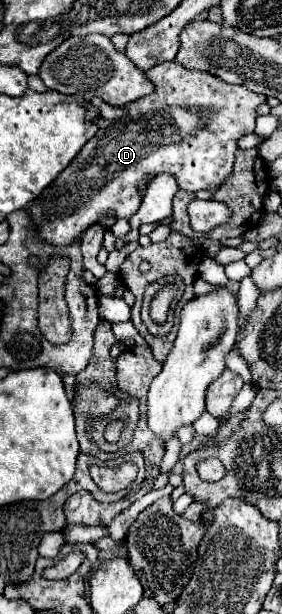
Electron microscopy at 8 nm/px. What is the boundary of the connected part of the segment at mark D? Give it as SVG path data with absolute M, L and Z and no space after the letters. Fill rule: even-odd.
M177 62L157 64L153 66L153 70L147 70L145 74L153 80L155 92L123 106L125 116L121 120L105 120L101 116L93 118L93 122L99 126L97 134L81 148L77 158L73 158L73 162L51 182L51 186L47 186L29 204L29 220L31 224L35 224L35 230L39 232L37 238L45 244L71 246L91 224L103 218L129 218L143 200L139 184L147 176L173 174L181 190L215 192L219 190L221 182L225 182L225 178L231 174L237 152L237 140L255 130L255 108L261 102L265 102L265 96L253 94L245 86L231 86L227 82L221 82L209 72L185 70Z

